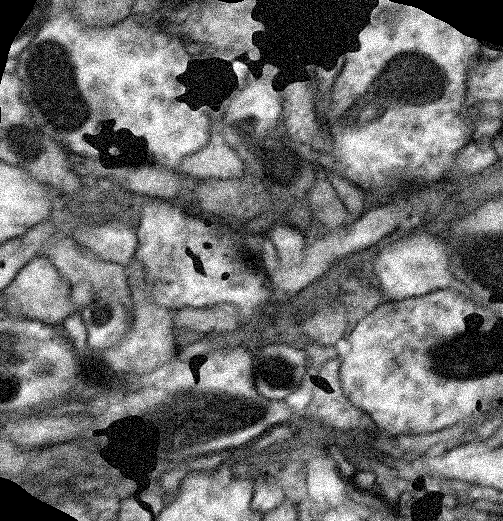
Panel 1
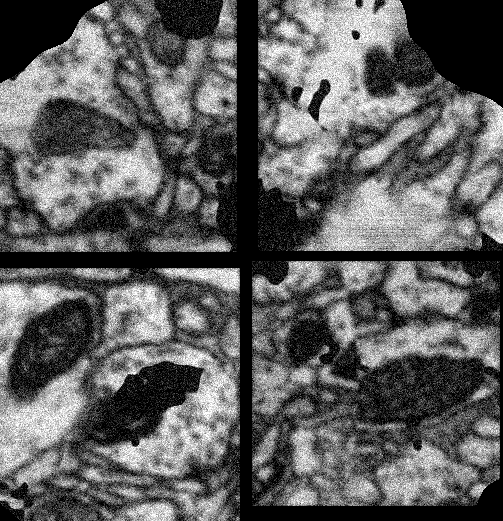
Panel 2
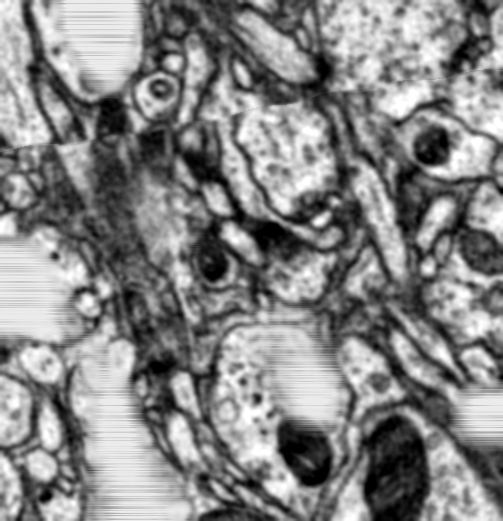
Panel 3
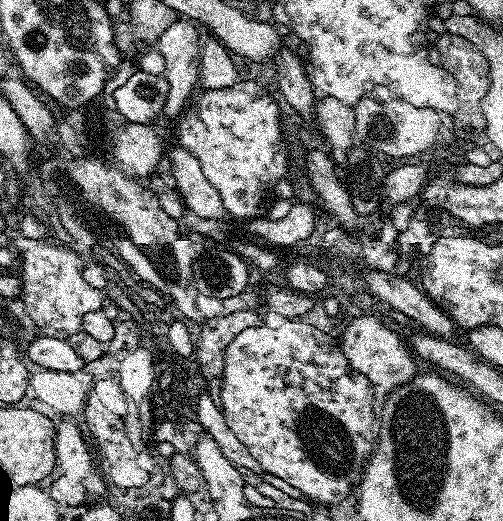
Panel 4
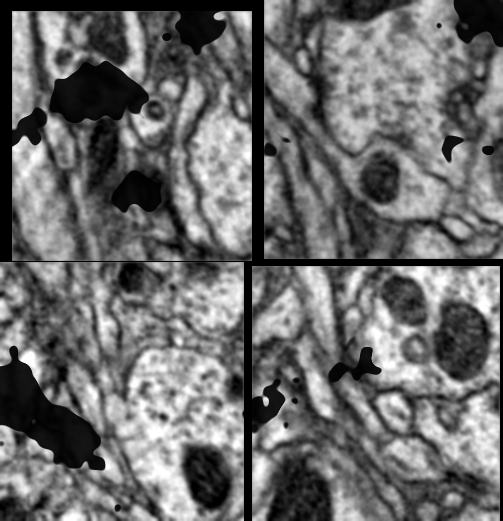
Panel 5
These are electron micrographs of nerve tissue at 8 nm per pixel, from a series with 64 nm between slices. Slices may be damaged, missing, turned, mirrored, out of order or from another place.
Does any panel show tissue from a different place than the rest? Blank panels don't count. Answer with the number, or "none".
none

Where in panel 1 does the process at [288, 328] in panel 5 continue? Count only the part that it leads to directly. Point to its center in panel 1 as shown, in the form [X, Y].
[328, 210]

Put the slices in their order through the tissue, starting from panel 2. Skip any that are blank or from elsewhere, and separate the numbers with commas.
2, 1, 4, 3, 5

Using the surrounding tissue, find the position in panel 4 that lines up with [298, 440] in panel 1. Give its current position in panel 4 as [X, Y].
[168, 324]

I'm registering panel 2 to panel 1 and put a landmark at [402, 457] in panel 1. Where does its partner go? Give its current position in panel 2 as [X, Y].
[215, 489]

